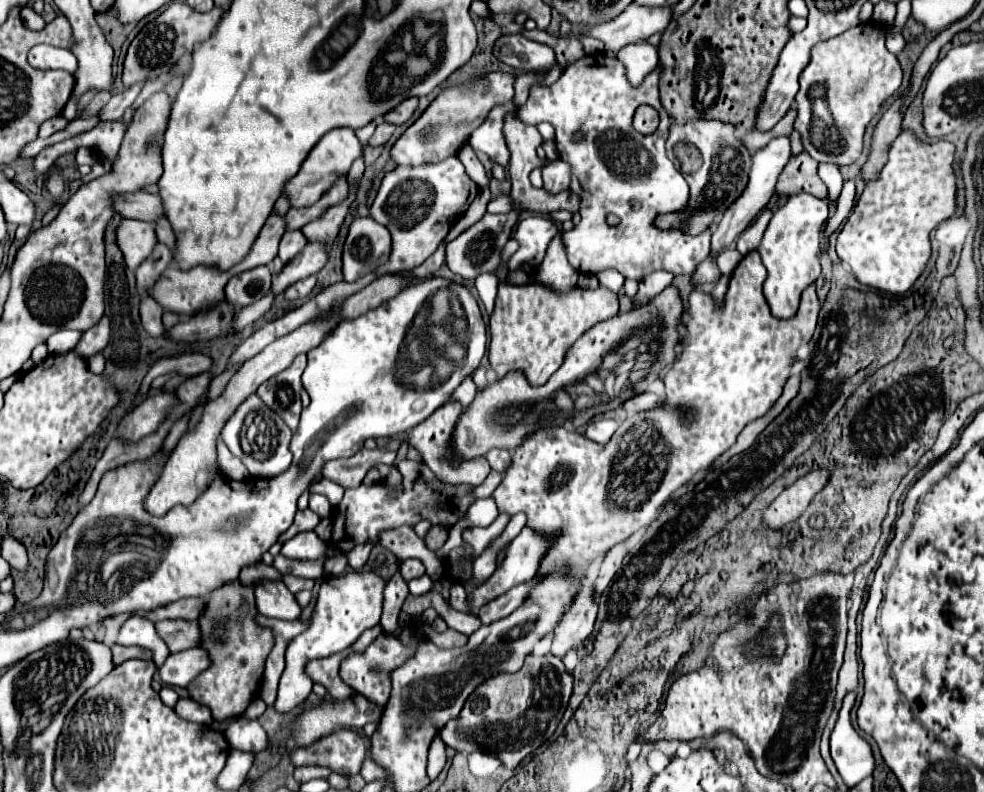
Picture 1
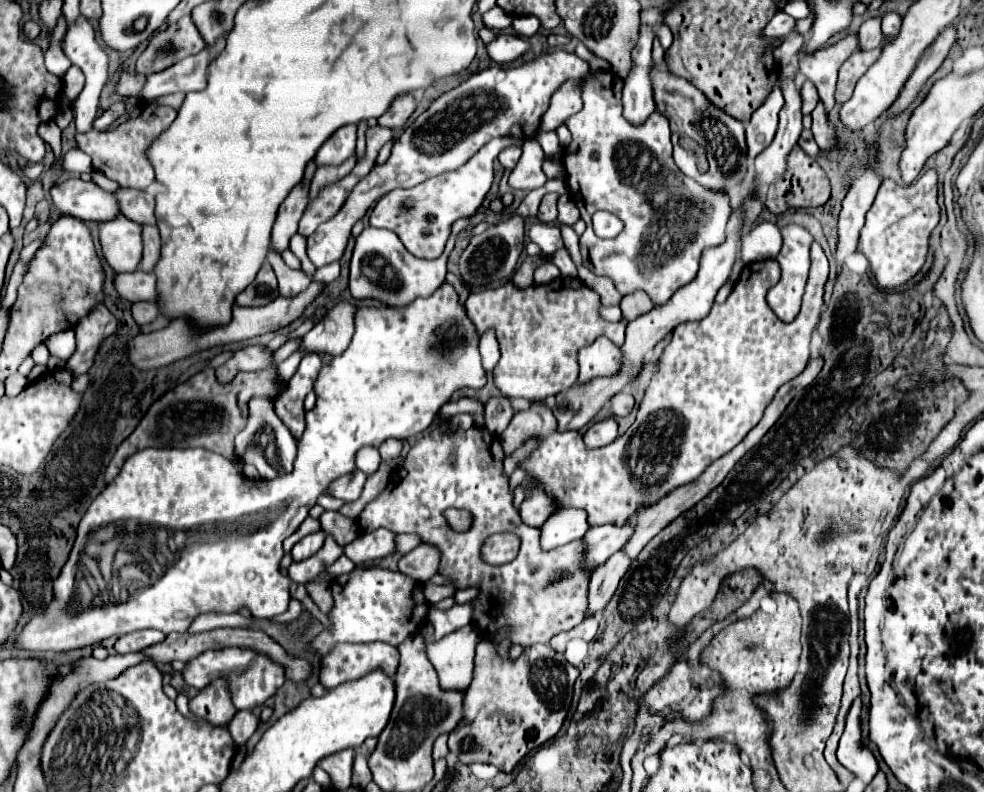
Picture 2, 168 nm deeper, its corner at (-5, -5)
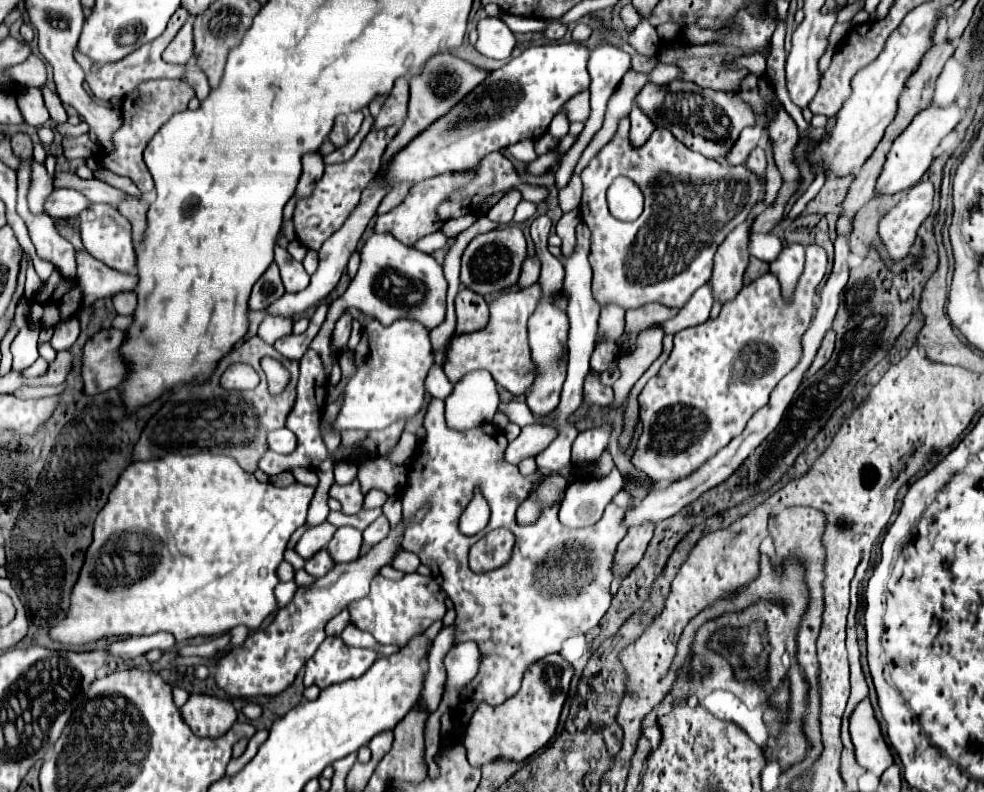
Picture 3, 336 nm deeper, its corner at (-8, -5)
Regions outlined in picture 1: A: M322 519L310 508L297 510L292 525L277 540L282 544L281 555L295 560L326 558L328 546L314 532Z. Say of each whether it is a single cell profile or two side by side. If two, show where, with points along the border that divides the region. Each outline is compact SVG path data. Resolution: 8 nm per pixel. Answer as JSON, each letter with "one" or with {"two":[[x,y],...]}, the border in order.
{"A":{"two":[[313,531],[300,531],[282,544]]}}

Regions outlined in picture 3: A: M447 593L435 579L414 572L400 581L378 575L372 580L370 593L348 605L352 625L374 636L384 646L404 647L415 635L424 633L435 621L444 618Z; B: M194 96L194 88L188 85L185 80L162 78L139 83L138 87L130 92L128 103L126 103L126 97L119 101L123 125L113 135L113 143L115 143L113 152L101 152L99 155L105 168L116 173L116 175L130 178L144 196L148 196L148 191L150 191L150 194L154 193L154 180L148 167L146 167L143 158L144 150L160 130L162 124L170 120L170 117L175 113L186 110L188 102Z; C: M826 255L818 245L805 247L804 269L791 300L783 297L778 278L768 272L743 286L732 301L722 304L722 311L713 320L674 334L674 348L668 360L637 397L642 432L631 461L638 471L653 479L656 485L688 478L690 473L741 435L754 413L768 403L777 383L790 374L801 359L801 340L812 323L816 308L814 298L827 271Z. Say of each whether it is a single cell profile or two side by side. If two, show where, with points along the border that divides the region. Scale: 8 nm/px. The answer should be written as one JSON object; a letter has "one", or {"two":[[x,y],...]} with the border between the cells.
{"A":"one","B":"one","C":"one"}

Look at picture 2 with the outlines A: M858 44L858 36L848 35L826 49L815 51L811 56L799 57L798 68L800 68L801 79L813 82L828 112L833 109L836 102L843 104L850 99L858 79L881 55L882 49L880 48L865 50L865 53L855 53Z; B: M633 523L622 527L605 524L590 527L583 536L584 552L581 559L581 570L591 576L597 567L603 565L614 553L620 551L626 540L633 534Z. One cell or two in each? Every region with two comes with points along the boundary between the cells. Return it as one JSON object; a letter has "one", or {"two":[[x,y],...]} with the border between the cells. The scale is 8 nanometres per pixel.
{"A":{"two":[[854,52],[840,65],[837,71],[834,91],[834,99],[836,101]]},"B":"one"}

